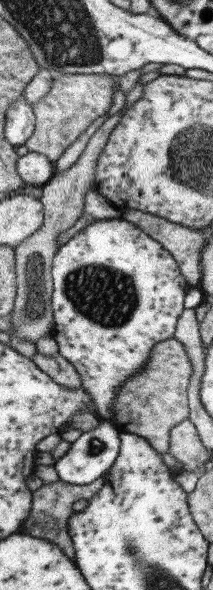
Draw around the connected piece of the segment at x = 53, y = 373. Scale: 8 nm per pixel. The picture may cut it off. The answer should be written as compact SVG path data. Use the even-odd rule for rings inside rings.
M35 352L31 358L32 363L47 376L50 376L56 384L63 385L68 389L81 387L81 377L74 367L58 352L51 356L41 355Z

